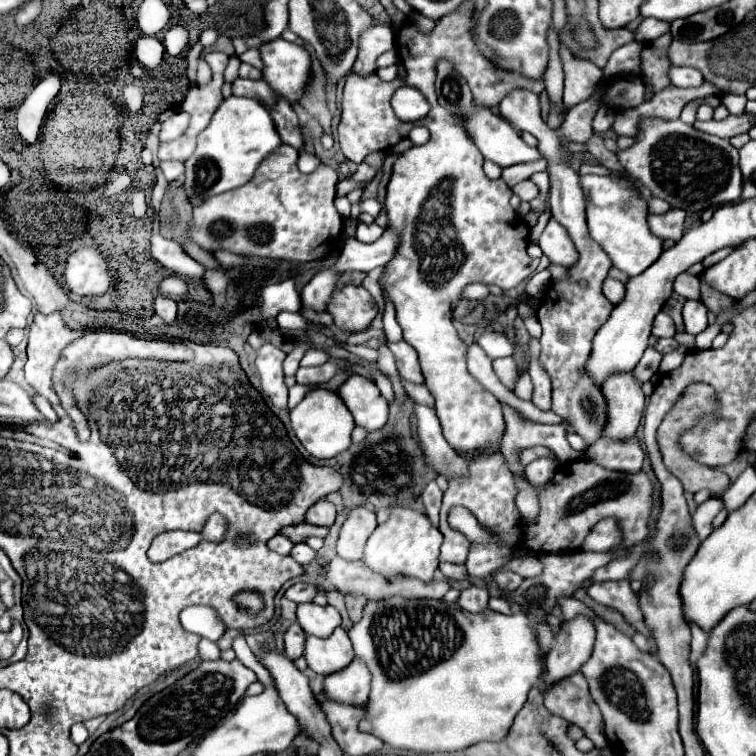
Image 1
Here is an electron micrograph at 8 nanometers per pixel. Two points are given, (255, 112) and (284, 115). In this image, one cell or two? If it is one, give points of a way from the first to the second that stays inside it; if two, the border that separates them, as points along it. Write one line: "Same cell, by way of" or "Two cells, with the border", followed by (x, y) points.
Two cells, with the border (233, 94), (234, 96), (255, 98), (269, 108), (282, 144)

